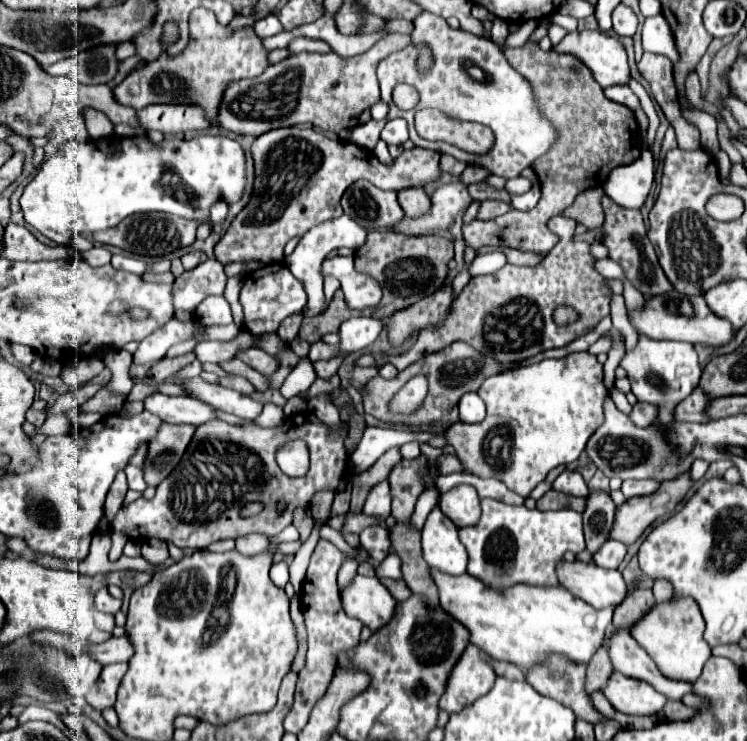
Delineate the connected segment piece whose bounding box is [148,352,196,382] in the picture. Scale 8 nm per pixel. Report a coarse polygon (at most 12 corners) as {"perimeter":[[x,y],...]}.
{"perimeter":[[192,352],[162,358],[148,372],[156,382],[166,382],[196,356]]}

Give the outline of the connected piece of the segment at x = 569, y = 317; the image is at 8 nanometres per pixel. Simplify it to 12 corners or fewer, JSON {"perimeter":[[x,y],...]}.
{"perimeter":[[560,306],[554,310],[554,322],[558,326],[570,326],[578,320],[578,312]]}

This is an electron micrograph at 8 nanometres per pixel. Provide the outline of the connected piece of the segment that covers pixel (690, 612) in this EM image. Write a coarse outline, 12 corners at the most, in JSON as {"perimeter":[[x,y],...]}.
{"perimeter":[[692,598],[654,604],[630,636],[670,680],[696,682],[710,646]]}

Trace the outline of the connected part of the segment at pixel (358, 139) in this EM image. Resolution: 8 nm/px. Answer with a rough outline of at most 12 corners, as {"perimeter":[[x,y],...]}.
{"perimeter":[[370,120],[350,130],[348,142],[374,150],[386,120]]}

